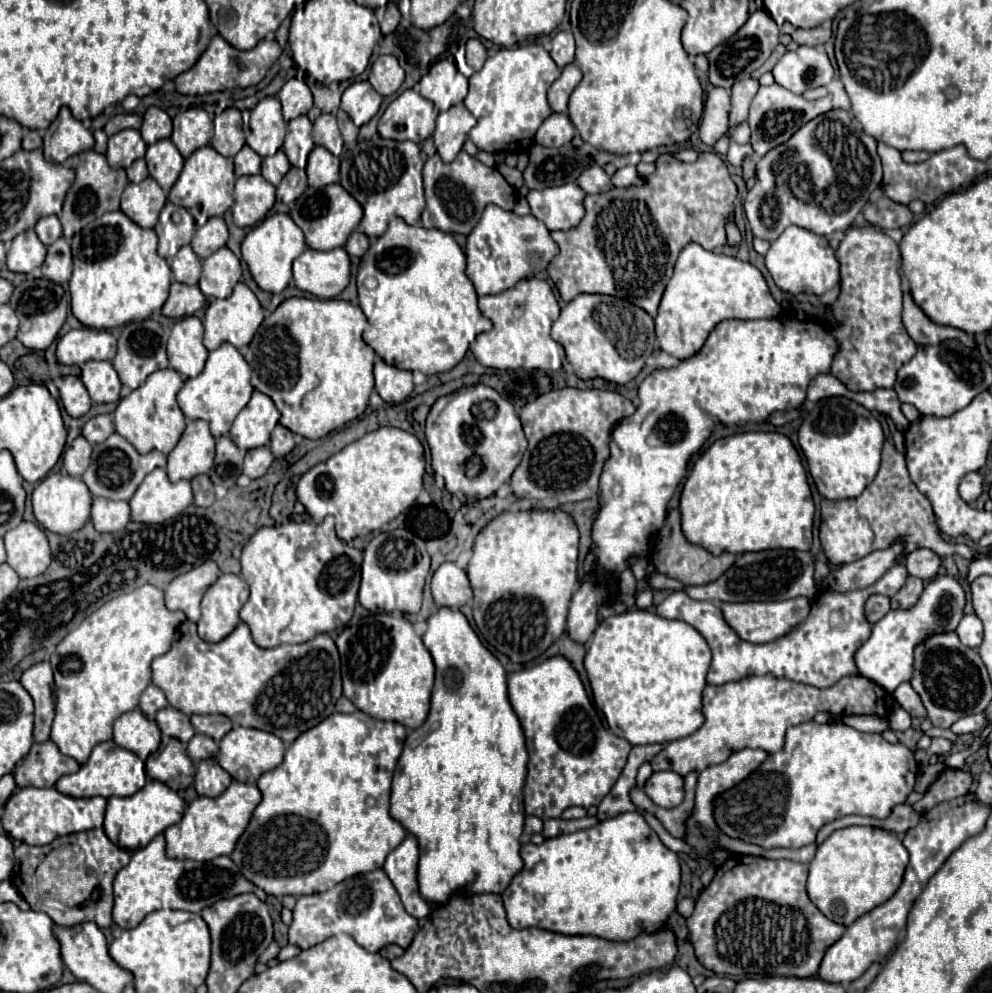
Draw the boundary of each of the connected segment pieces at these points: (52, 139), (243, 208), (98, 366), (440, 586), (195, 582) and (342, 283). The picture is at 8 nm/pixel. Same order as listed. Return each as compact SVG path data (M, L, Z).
M61 107L57 119L49 125L43 143L45 159L53 163L63 163L71 155L93 149L95 139L91 129L83 127L83 123L77 121L67 107Z
M261 175L239 177L233 193L233 219L239 227L253 227L263 221L275 203L275 187Z
M87 361L81 369L81 381L95 403L119 401L121 381L111 361Z
M449 561L441 563L441 567L433 573L431 593L439 607L457 607L459 609L465 603L471 603L473 599L473 591L471 591L465 569Z
M205 561L197 569L191 569L185 575L179 575L165 587L165 605L171 611L183 611L189 621L199 621L199 603L205 591L215 583L219 577L219 567L215 561Z
M343 247L331 251L305 249L293 263L293 281L319 299L337 297L349 283L351 263Z

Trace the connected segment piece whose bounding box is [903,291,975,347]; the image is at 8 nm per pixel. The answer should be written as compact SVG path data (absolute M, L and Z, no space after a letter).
M905 291L905 295L903 295L903 325L909 333L909 337L917 345L921 345L921 343L941 343L945 339L961 339L967 347L975 347L973 337L963 333L961 329L933 323L923 313L923 309L913 301L909 291Z

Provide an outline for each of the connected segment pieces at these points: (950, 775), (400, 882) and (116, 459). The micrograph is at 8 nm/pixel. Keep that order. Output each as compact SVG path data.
M945 767L939 773L939 777L929 785L927 793L917 803L913 803L913 809L919 813L925 813L945 799L955 799L957 795L965 795L971 789L971 781L973 781L971 773L963 769Z
M407 835L399 847L395 847L383 865L385 873L389 875L391 883L395 885L397 893L401 895L403 907L415 919L427 917L431 911L431 903L427 903L419 895L417 885L417 861L419 861L419 843L415 835Z
M113 433L107 441L99 443L93 447L93 457L91 457L91 465L89 469L83 473L83 481L85 485L89 487L89 491L93 495L99 495L99 497L107 497L107 499L123 499L123 501L129 501L135 493L135 489L141 485L141 481L145 479L147 473L151 473L155 467L165 467L167 463L167 455L159 453L159 451L149 451L145 455L137 453L137 449L127 441L123 439L121 435Z

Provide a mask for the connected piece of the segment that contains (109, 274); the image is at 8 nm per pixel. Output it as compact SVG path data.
M111 211L83 227L73 239L73 277L69 281L73 315L93 329L121 327L161 311L169 297L171 269L157 255L157 235L133 223L123 211Z

